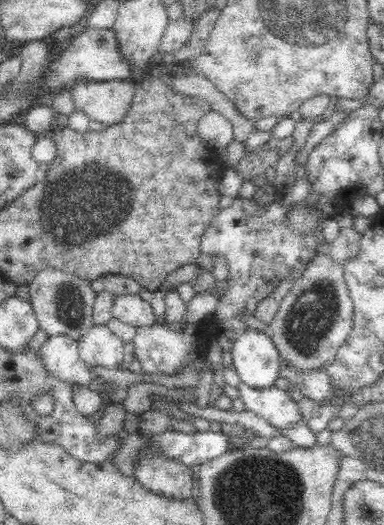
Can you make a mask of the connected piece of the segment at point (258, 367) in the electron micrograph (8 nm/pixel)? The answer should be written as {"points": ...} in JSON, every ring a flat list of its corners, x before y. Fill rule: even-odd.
{"points":[[245,330,233,343,232,354,240,381,249,386,271,387,281,375,279,348,265,332]]}

